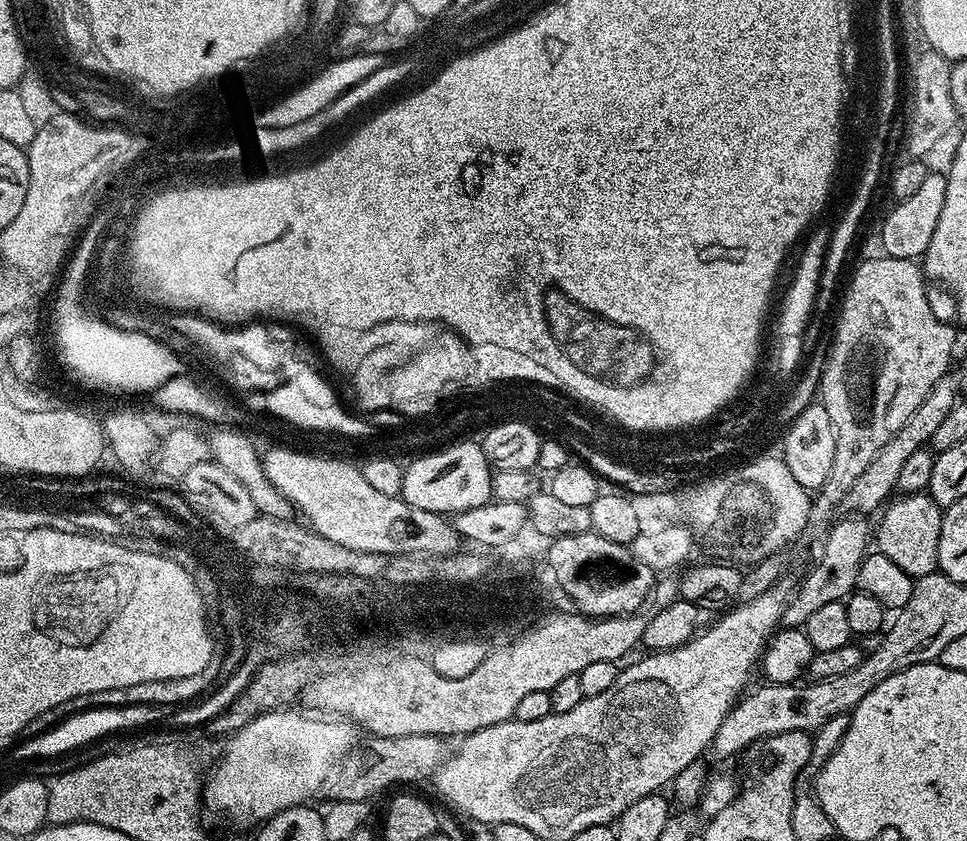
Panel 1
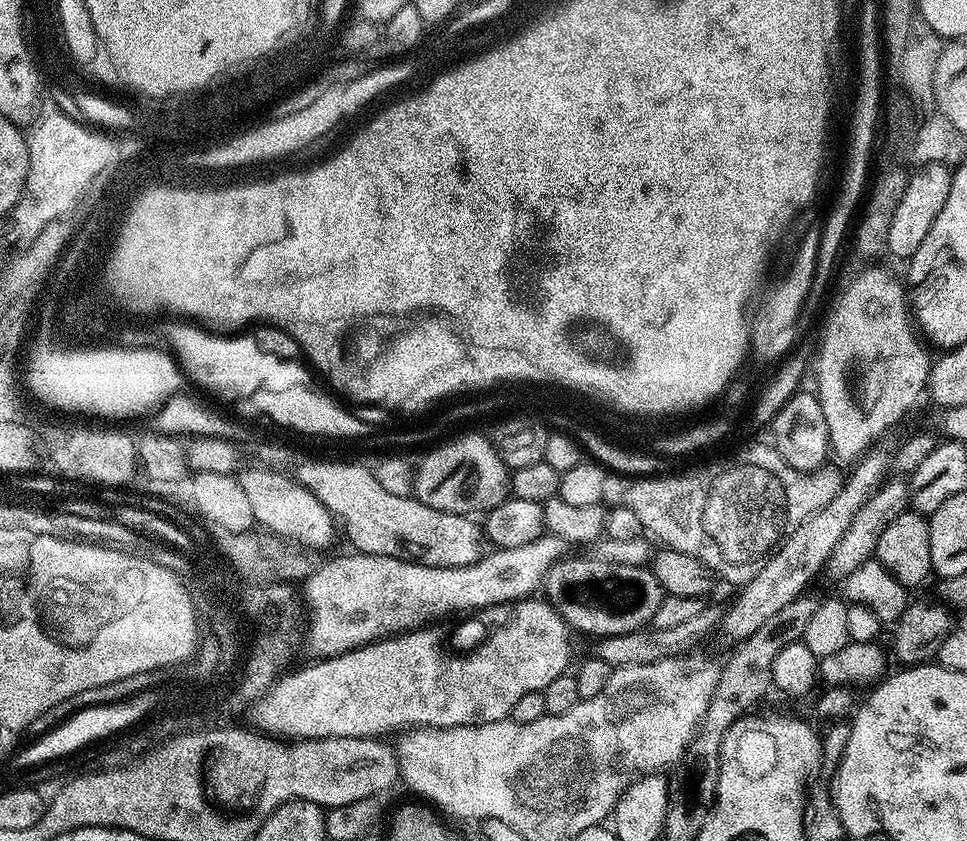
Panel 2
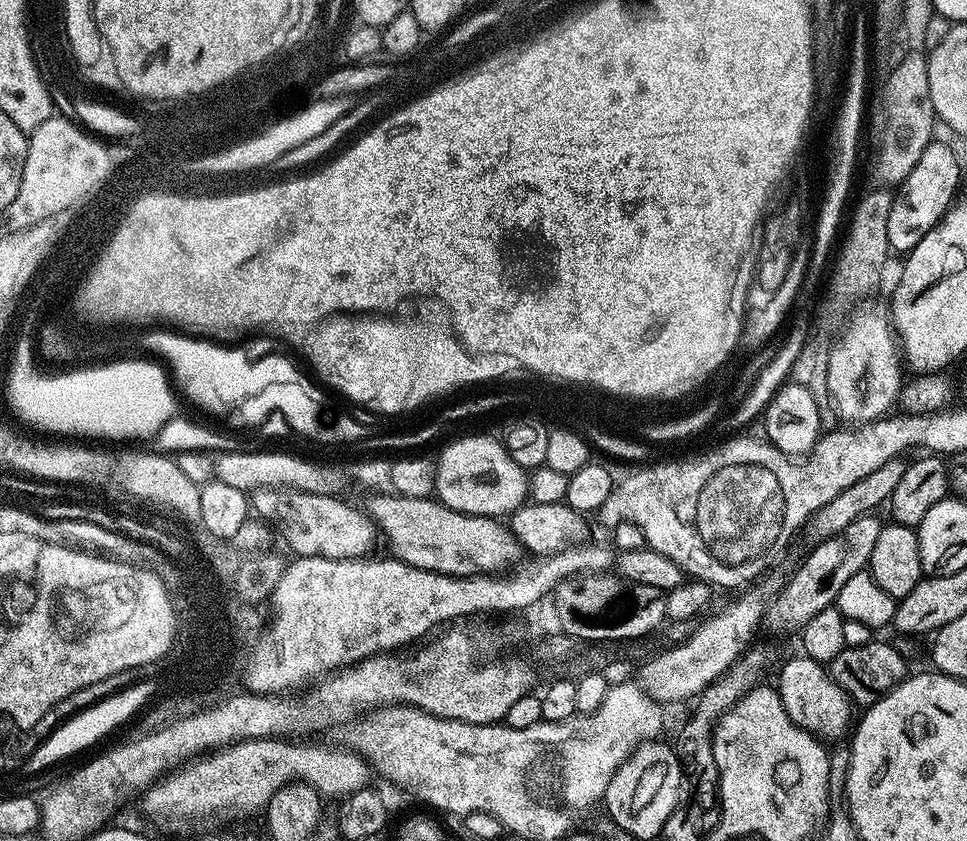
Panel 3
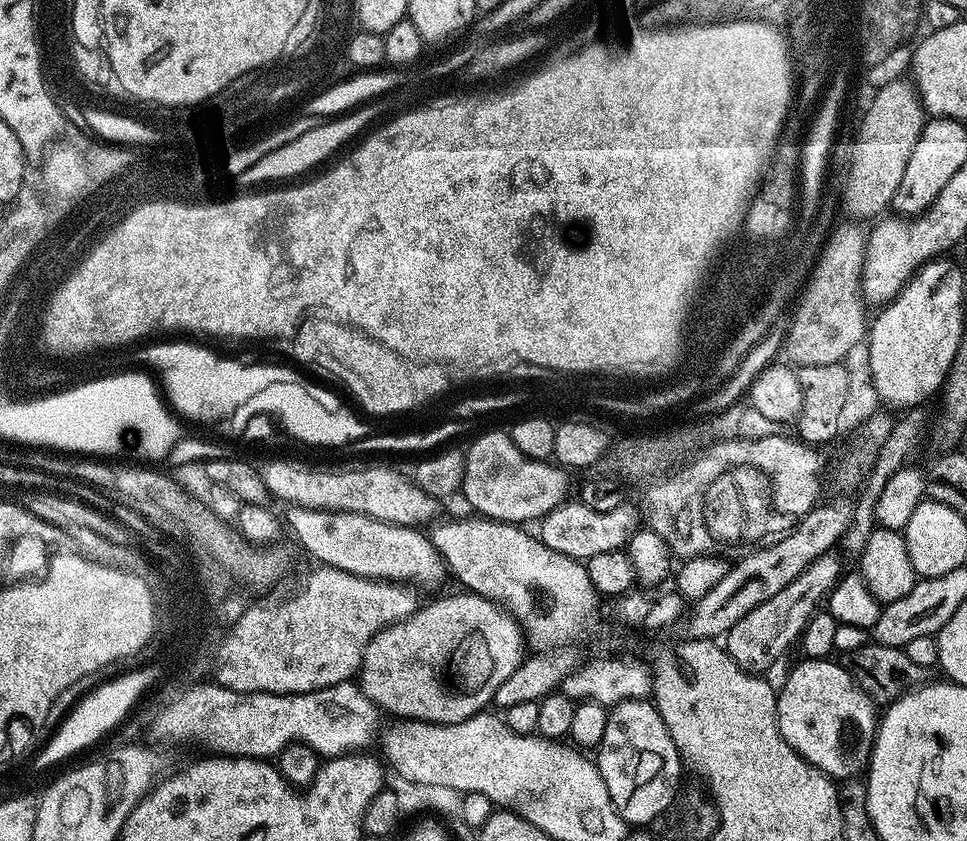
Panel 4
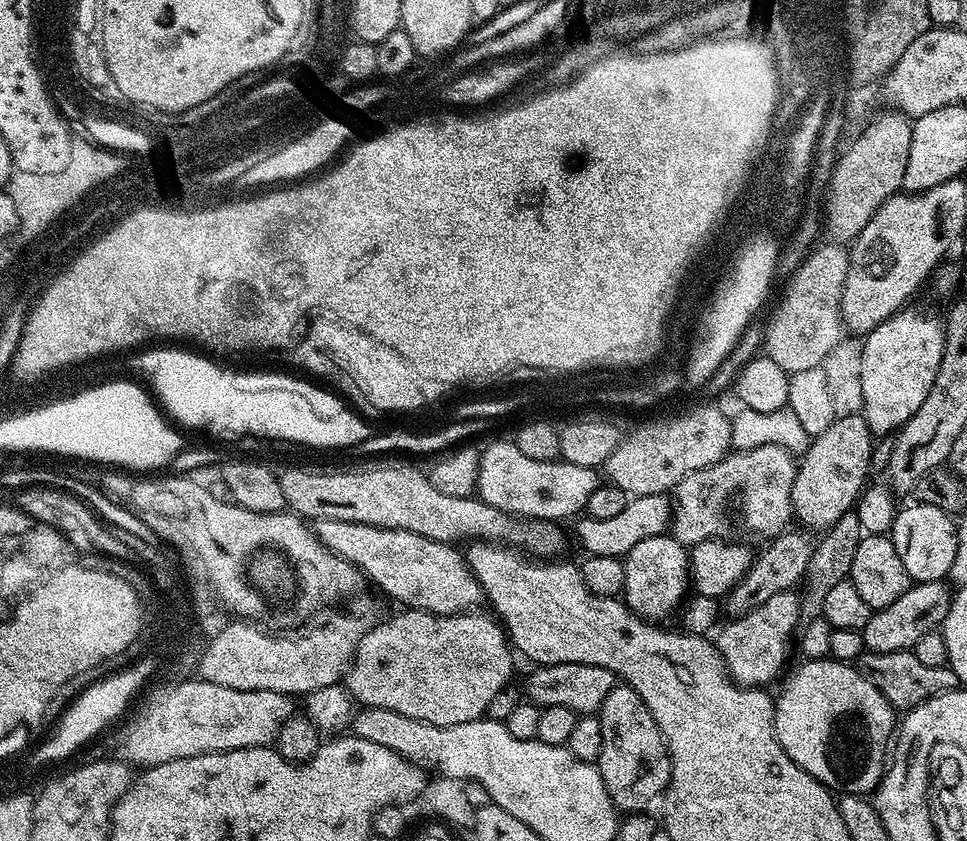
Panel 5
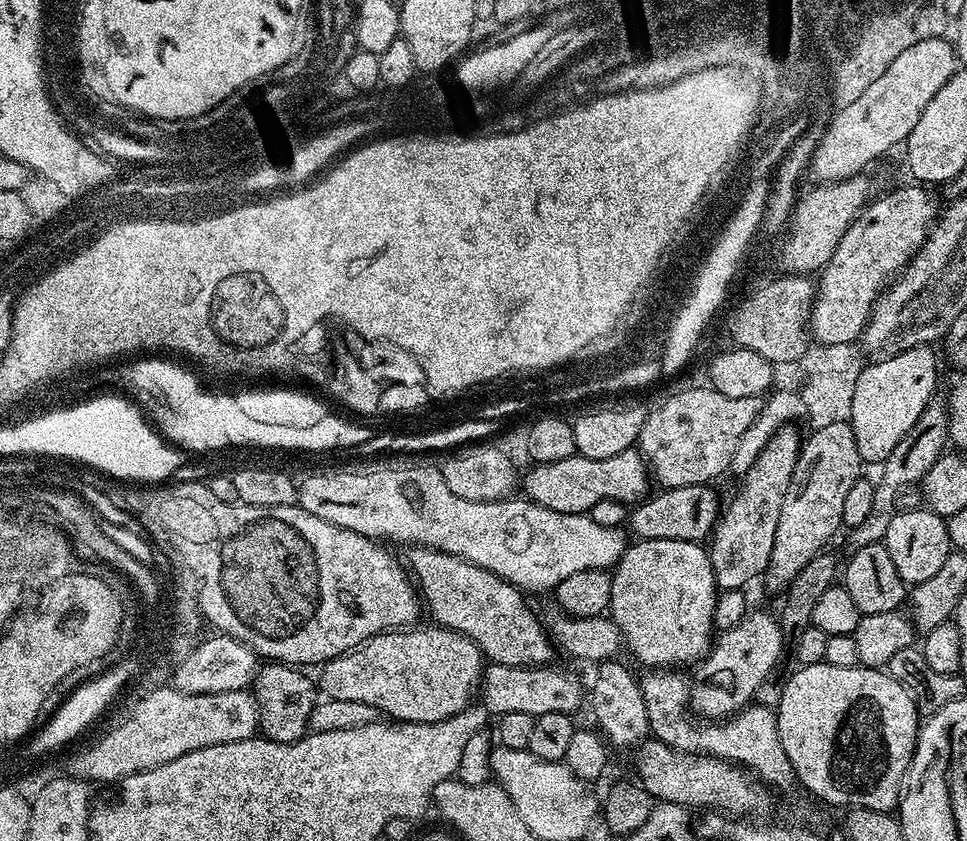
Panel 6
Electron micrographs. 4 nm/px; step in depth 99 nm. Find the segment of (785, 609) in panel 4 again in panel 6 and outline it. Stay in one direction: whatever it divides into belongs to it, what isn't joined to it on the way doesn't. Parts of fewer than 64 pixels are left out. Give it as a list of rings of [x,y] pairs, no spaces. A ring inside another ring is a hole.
[[[749,611],[738,626],[715,637],[714,647],[695,669],[696,677],[691,677],[688,690],[691,711],[705,721],[720,722],[749,707],[756,699],[758,686],[781,663],[780,651],[785,648],[779,619],[773,613]]]

